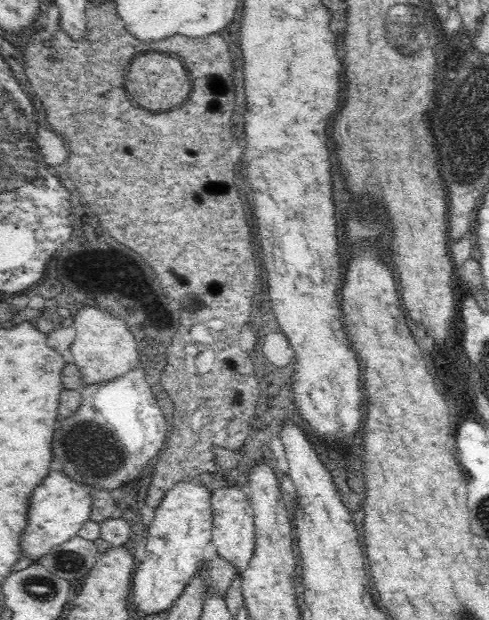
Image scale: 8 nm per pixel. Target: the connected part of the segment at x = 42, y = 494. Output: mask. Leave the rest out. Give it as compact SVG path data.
M51 473L35 491L29 503L29 525L25 527L25 541L22 557L28 558L33 565L41 561L41 557L48 555L55 547L63 545L69 538L79 537L79 530L83 523L90 520L91 495L87 493L85 484L65 477L63 473Z

